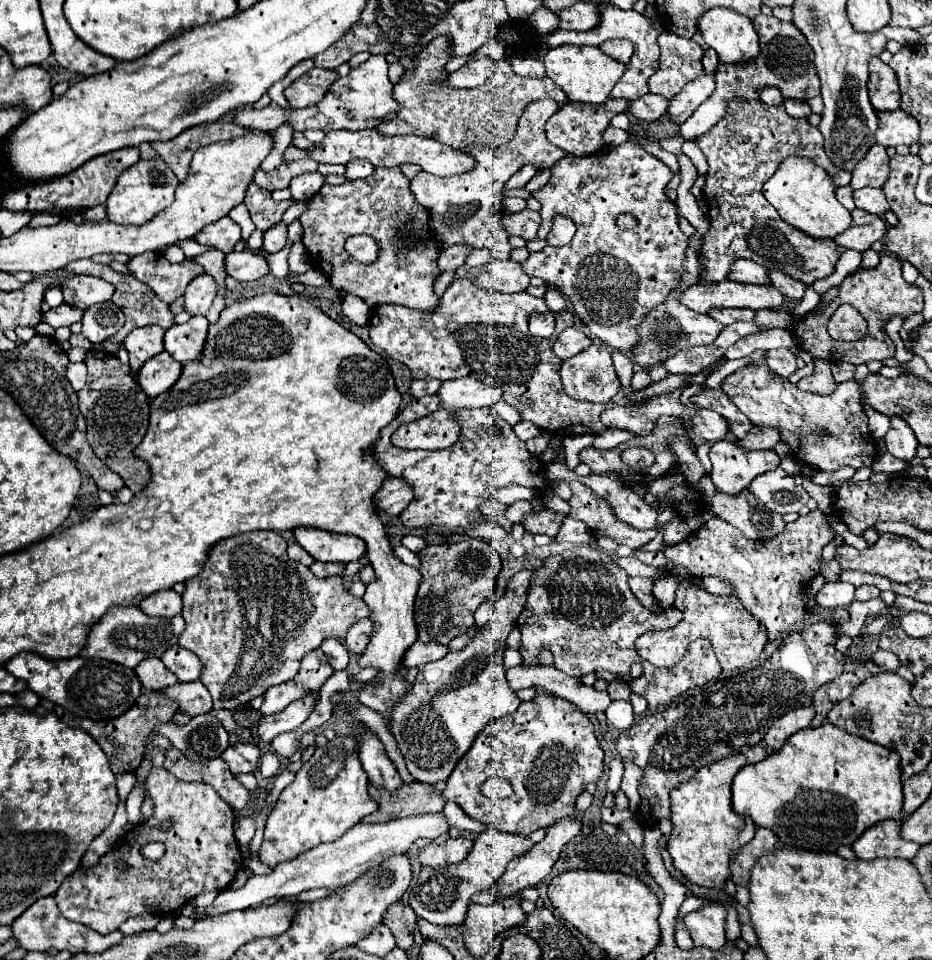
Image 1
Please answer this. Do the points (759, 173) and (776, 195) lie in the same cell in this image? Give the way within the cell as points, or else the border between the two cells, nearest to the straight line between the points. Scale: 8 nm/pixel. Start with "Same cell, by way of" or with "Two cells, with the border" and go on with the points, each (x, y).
Two cells, with the border (798, 229), (790, 226), (779, 217), (776, 209), (765, 199), (762, 192), (763, 185), (777, 171), (779, 165), (787, 157), (796, 156)

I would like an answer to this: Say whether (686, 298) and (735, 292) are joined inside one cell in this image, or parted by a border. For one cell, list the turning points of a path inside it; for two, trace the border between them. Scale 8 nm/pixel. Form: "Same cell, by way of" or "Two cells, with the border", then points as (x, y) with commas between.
Same cell, by way of (725, 296)

